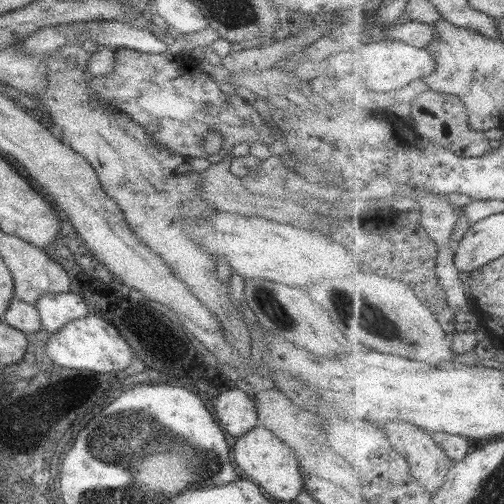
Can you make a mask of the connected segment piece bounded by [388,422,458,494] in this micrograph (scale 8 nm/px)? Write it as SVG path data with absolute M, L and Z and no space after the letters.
M392 422L392 424L388 424L388 434L390 434L389 440L393 446L410 462L412 476L417 478L426 490L437 494L447 484L449 474L458 462L448 457L447 452L436 442L432 433L422 430L415 424Z

